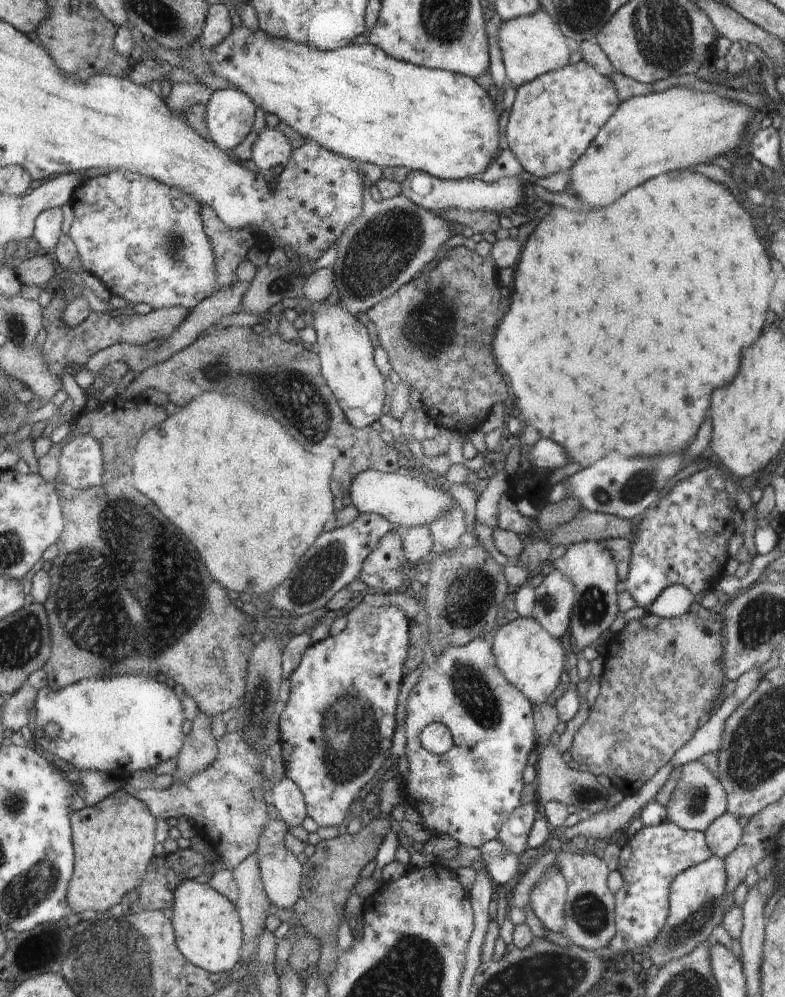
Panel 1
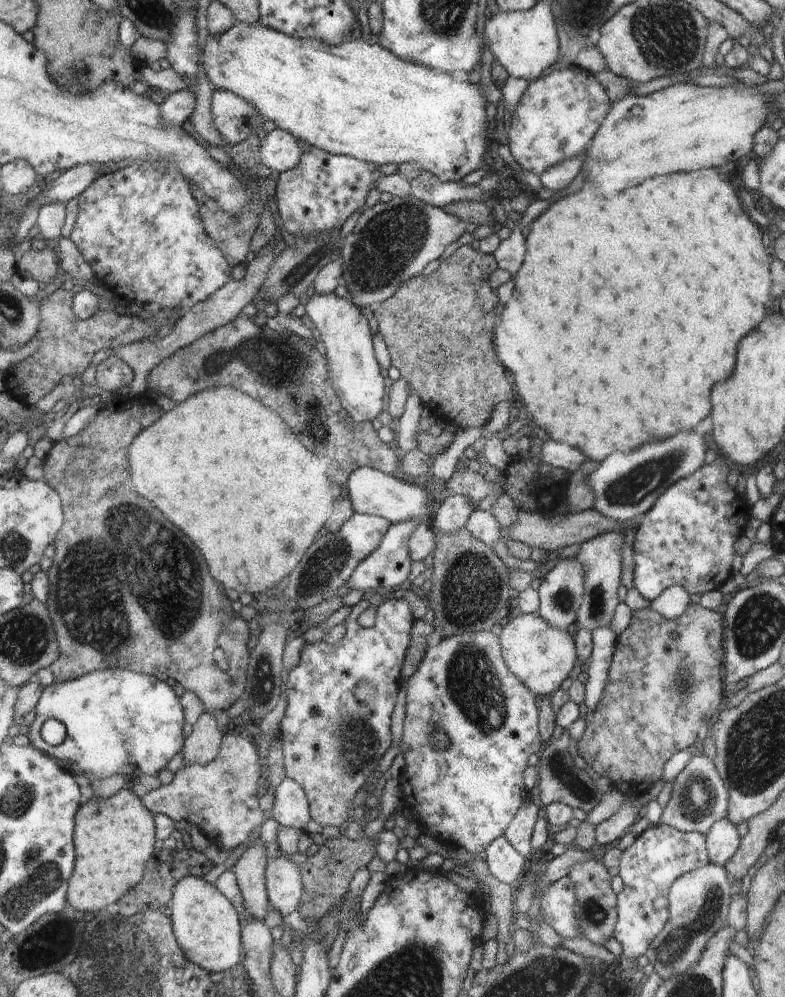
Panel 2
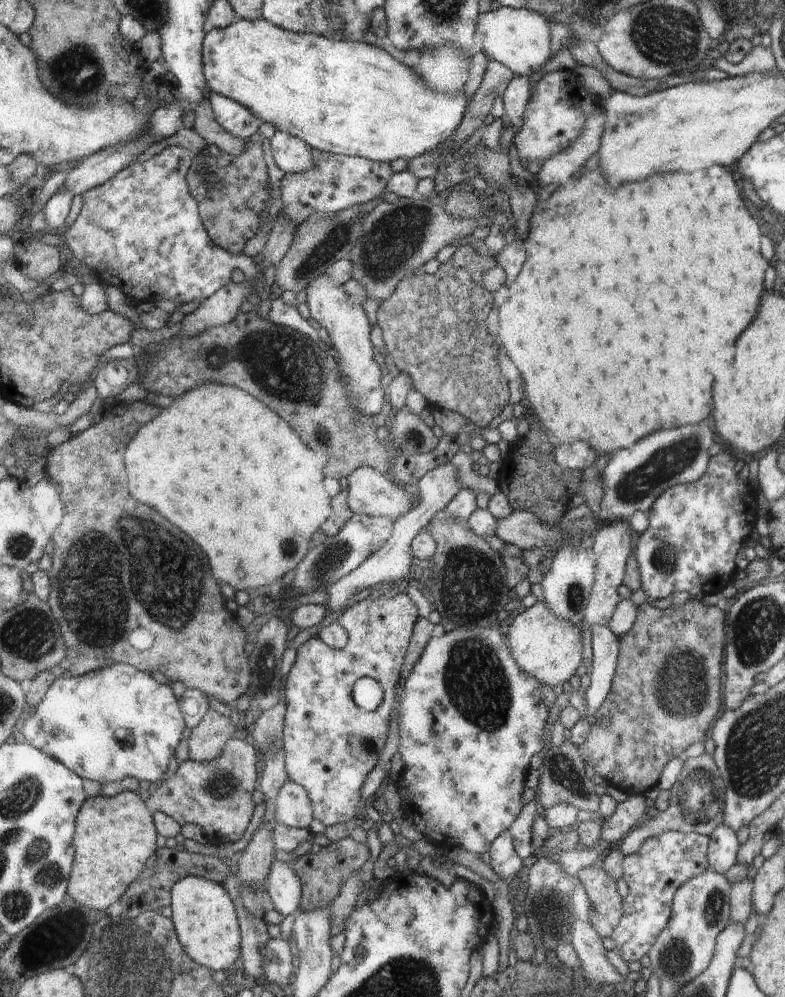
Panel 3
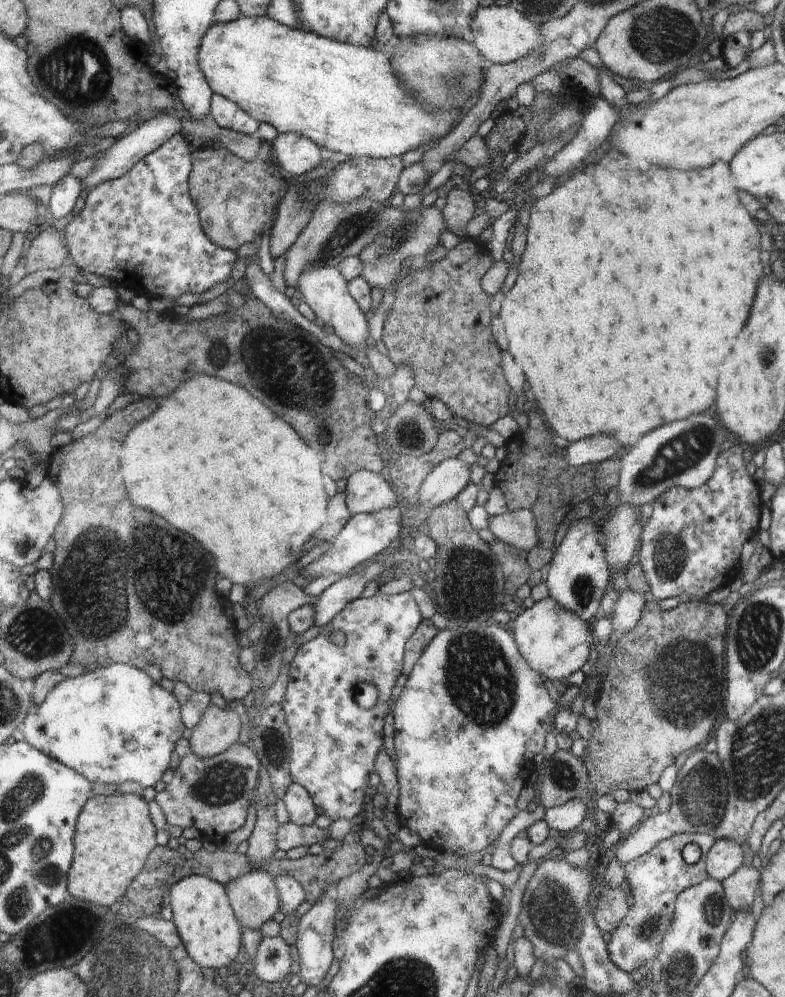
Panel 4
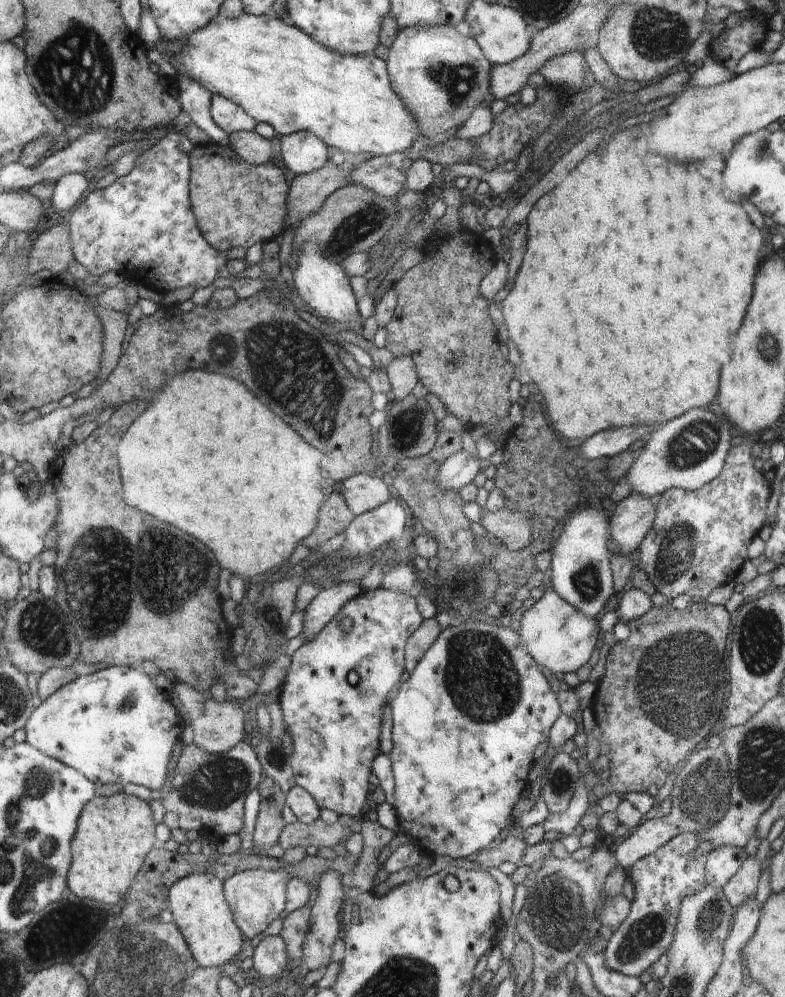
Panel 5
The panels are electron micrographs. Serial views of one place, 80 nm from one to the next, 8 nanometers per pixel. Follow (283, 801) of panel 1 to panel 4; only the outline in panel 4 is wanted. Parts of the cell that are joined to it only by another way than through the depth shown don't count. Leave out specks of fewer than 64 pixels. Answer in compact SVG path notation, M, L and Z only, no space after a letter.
M292 782L283 796L290 821L299 825L312 825L320 814L308 791L299 784Z

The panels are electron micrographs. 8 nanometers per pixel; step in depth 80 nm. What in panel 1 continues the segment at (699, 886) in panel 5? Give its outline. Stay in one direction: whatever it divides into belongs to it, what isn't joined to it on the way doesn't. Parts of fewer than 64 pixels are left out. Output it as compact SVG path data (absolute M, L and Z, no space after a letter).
M666 820L660 824L642 827L633 838L623 844L617 871L623 876L623 885L616 891L616 924L623 936L628 956L642 949L658 936L668 918L668 888L687 868L703 863L712 856L703 829L688 831Z

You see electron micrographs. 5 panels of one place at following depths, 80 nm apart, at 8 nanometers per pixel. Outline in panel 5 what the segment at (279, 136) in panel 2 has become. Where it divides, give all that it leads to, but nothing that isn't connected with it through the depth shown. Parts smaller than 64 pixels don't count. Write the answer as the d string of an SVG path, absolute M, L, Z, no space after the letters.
M306 132L282 136L280 156L295 175L313 172L330 161L328 146Z

